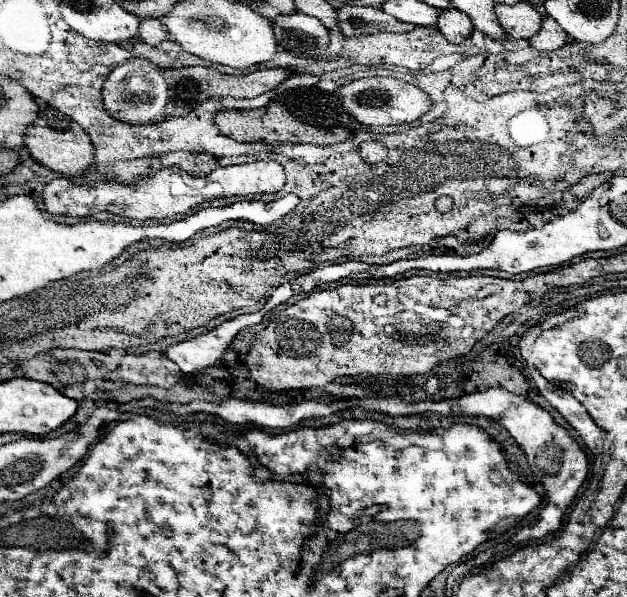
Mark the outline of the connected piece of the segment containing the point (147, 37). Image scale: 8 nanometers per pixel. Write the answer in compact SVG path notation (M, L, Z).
M142 19L140 27L138 27L138 37L144 43L154 45L154 43L164 41L168 37L168 31L166 31L162 19Z

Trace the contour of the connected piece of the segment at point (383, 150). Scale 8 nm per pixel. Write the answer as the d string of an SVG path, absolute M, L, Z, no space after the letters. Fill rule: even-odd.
M370 139L370 141L364 141L364 143L360 145L360 155L362 155L362 159L364 159L366 163L374 165L374 163L384 161L384 159L388 157L388 147L386 147L384 143L380 143L380 141Z

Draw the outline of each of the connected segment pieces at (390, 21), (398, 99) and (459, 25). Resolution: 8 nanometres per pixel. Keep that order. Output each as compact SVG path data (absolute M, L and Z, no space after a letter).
M344 5L336 13L338 13L338 27L348 37L352 37L352 35L370 35L374 31L406 33L406 31L414 29L414 25L394 19L392 15L386 15L378 7Z
M368 77L368 79L356 79L346 85L340 85L340 89L334 93L340 99L342 109L354 117L362 125L404 125L416 121L420 115L424 115L430 109L430 99L424 91L418 87L392 79L392 77Z
M444 9L438 15L438 29L450 43L462 43L472 33L470 17L458 9Z

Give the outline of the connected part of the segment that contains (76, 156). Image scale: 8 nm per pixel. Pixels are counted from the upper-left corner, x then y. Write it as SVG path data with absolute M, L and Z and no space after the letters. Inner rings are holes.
M48 105L40 107L36 121L50 121L50 125L32 123L28 127L28 133L24 135L26 149L34 161L46 165L52 171L64 173L64 175L82 175L88 167L94 165L94 147L90 143L90 137L76 121L72 121L70 117L66 117L64 113Z

